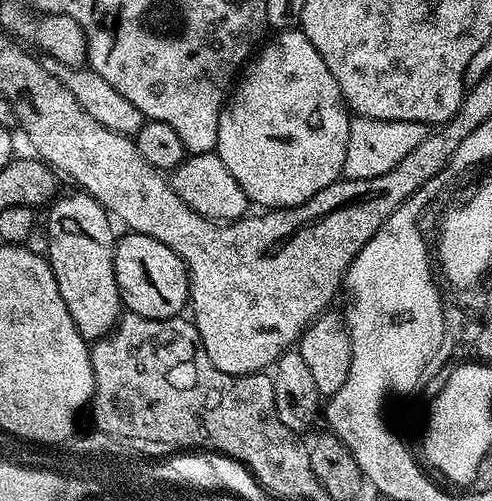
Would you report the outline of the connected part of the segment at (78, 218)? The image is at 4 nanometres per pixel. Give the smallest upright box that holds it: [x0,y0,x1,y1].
[46,190,122,342]

